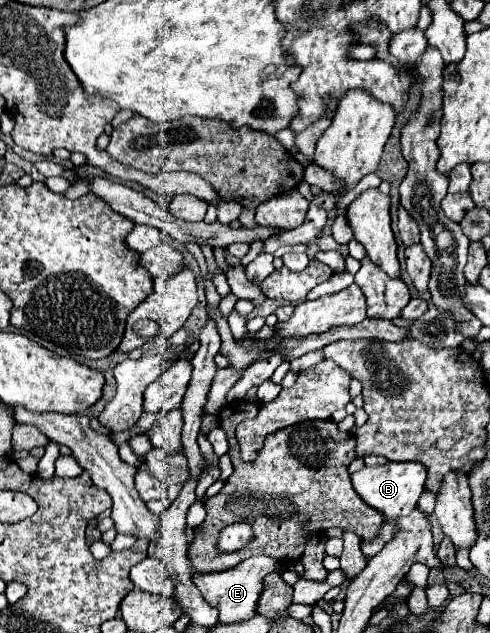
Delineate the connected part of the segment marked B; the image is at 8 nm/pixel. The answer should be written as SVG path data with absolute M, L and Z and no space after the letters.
M389 462L387 466L373 466L373 468L361 468L359 472L351 474L351 482L355 492L375 510L383 512L389 520L397 516L409 514L425 488L425 476L427 470L421 462Z

